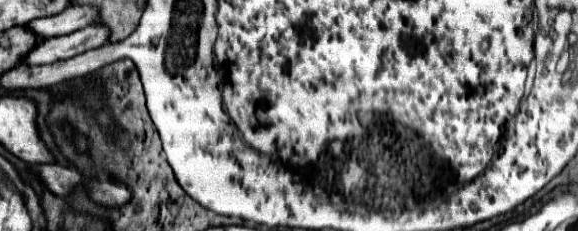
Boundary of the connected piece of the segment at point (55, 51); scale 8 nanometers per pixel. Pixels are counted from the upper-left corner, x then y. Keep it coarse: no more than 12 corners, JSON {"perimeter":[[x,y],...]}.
{"perimeter":[[95,23],[71,35],[43,39],[25,57],[49,65],[105,45],[107,27]]}

